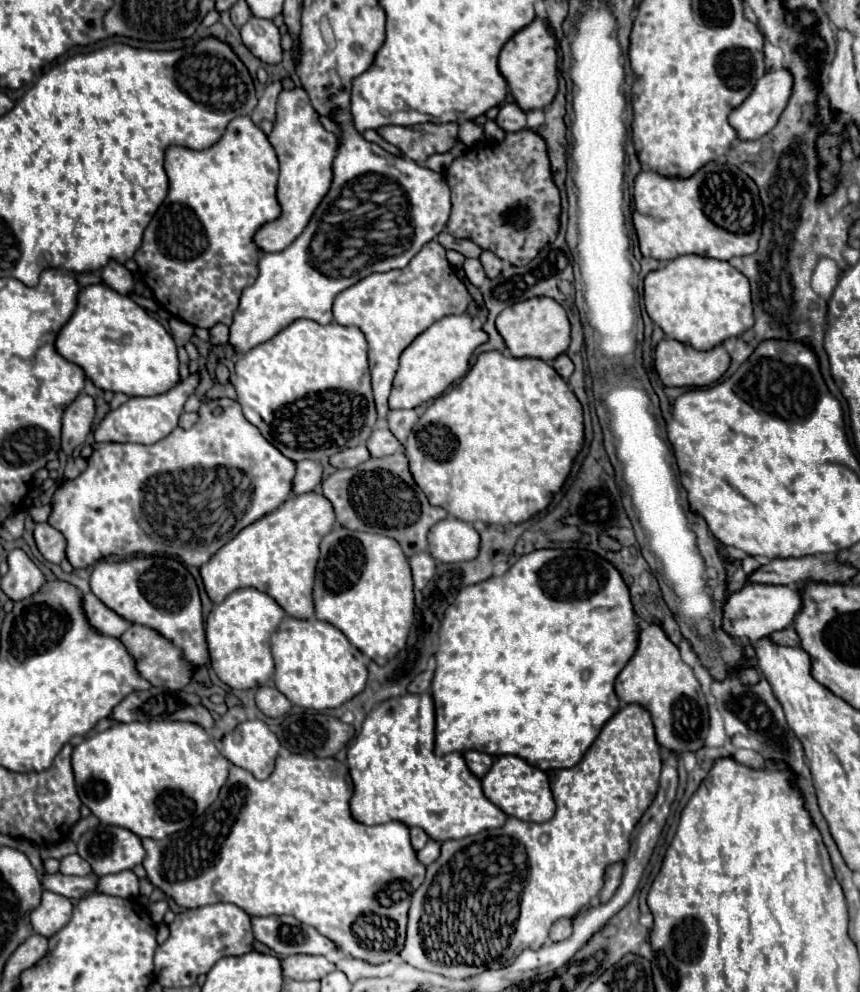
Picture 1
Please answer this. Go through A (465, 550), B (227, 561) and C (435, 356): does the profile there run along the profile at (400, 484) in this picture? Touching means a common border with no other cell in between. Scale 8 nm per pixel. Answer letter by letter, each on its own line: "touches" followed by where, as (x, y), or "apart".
A: touches (430, 529)
B: touches (332, 506)
C: apart

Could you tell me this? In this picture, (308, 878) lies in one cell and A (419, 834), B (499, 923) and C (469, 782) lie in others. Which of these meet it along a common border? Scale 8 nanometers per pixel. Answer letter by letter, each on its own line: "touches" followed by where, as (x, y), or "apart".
A: touches (411, 841)
B: touches (408, 911)
C: touches (360, 821)

